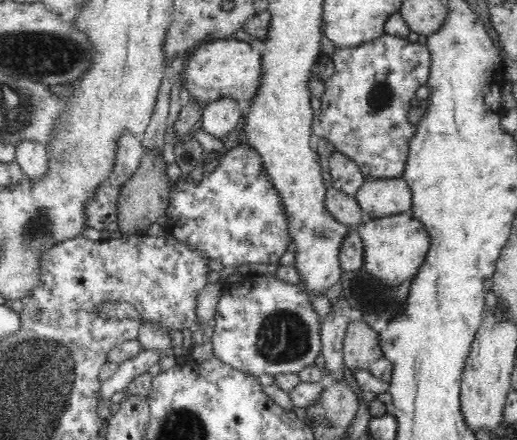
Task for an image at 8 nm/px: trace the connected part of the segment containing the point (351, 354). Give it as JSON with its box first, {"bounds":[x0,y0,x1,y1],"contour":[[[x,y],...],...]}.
{"bounds":[343,319,381,373],"contour":[[[361,319],[349,323],[343,343],[343,364],[355,373],[367,370],[381,357],[379,333]]]}

